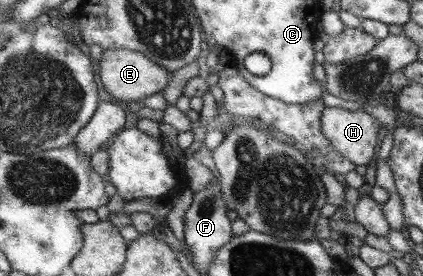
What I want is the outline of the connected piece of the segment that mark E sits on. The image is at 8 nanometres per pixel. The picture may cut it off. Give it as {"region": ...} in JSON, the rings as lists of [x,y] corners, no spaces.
{"region":[[[127,48],[103,50],[99,62],[99,79],[103,88],[115,101],[135,102],[142,101],[152,94],[162,93],[163,88],[168,85],[169,71],[163,69],[161,65],[153,63],[145,55],[134,52]]]}

